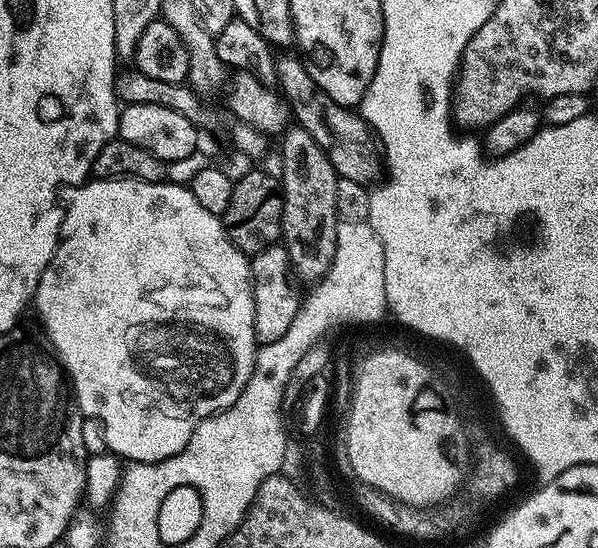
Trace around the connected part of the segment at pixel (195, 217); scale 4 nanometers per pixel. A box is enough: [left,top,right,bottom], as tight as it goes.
[33,178,257,463]

